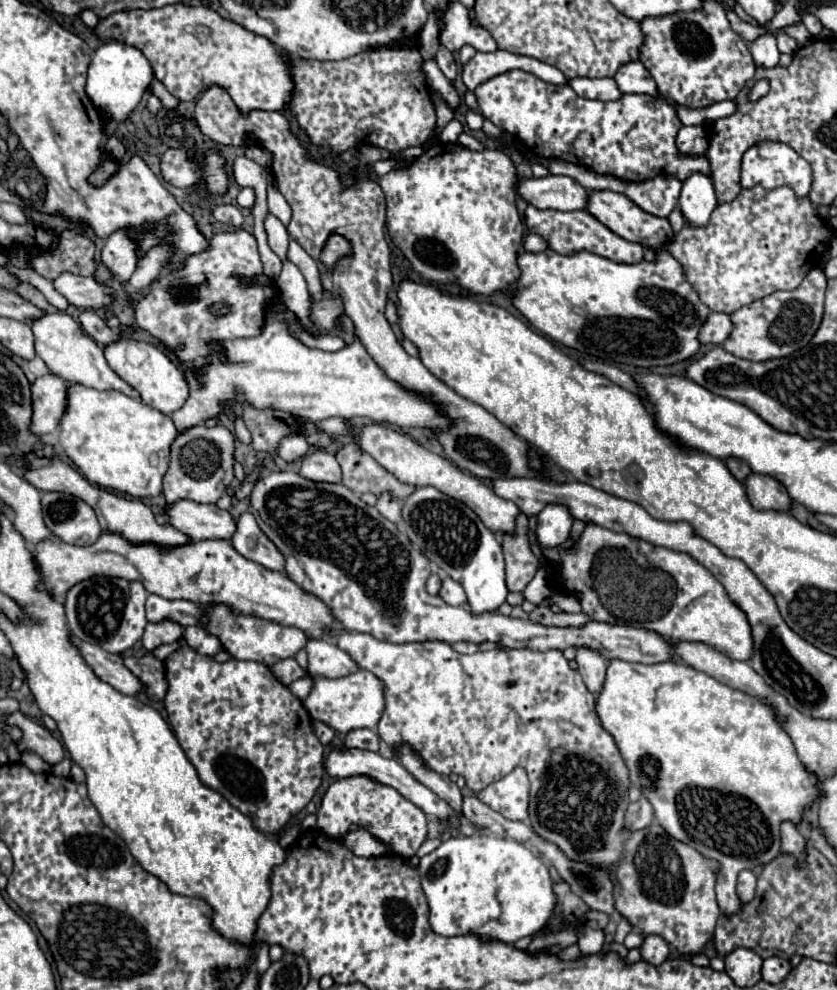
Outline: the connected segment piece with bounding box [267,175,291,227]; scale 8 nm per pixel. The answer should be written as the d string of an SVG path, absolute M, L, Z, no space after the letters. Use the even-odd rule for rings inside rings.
M269 175L269 187L267 187L267 203L269 203L269 211L281 219L281 223L287 227L291 221L291 207L285 201L285 197L277 191L277 185L273 181L273 177Z

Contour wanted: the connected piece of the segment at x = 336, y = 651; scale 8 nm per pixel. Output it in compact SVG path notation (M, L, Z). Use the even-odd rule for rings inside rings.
M307 637L305 649L309 653L307 671L311 675L321 675L321 677L333 679L333 677L345 677L359 669L357 663L345 651L341 651L335 643L331 643L327 639Z

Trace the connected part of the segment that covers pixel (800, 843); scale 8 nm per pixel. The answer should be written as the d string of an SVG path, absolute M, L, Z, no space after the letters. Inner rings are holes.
M783 821L781 823L781 851L795 855L799 861L803 861L805 849L807 849L807 841L797 831L797 827L791 821Z

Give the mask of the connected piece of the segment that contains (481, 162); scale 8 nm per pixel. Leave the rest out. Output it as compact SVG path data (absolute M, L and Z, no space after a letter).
M435 143L427 153L401 169L393 169L377 183L387 199L387 229L391 241L405 253L411 267L431 283L457 283L479 295L505 291L519 279L517 251L523 241L523 223L515 207L513 185L517 171L499 149L469 151L459 143Z

